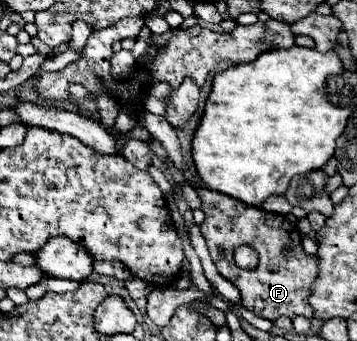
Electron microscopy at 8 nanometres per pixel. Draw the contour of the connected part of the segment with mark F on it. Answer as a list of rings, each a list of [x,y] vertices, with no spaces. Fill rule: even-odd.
[[[207,188],[197,190],[203,200],[201,210],[205,212],[205,220],[199,226],[203,238],[207,240],[209,254],[223,278],[233,282],[239,288],[241,304],[255,312],[261,318],[275,322],[285,316],[293,318],[297,314],[313,318],[313,308],[309,306],[309,286],[317,278],[317,258],[307,256],[301,248],[301,234],[295,224],[291,224],[285,216],[265,212],[255,206],[247,206],[231,196],[221,192],[213,192]],[[241,244],[255,246],[259,254],[259,266],[255,270],[241,270],[233,262],[233,250]]]

